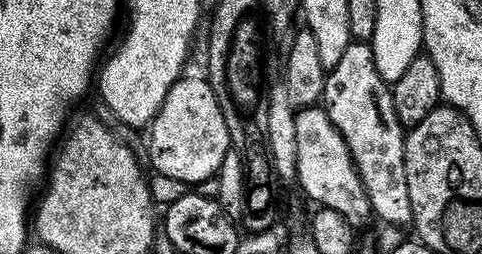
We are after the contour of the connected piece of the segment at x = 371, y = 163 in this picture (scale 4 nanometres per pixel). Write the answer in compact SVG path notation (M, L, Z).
M350 41L339 64L326 73L323 108L351 152L373 214L381 217L382 223L408 227L413 217L405 171L407 130L401 125L399 116L395 116L392 89L381 79L379 72L375 72L373 47L369 42Z

